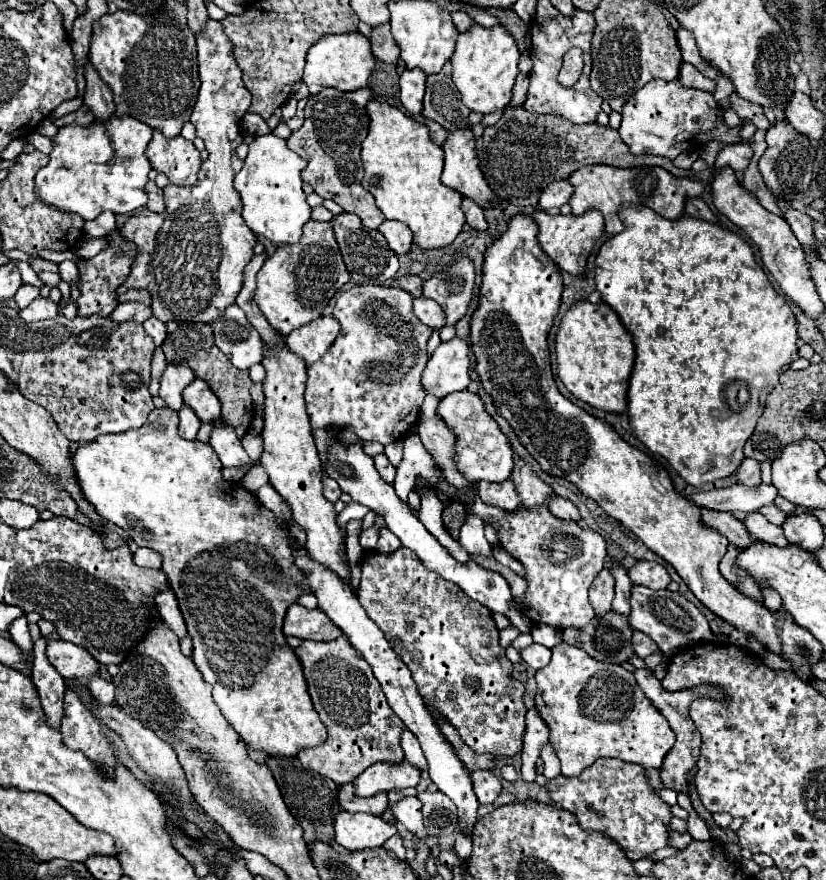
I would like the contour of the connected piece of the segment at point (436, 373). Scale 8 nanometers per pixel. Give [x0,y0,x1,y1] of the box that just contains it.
[421,337,469,399]

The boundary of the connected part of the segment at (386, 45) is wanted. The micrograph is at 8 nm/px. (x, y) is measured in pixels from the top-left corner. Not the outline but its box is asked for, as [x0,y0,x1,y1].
[369,27,399,63]

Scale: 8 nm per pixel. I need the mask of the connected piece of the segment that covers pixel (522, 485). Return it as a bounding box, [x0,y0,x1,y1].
[511,457,555,509]

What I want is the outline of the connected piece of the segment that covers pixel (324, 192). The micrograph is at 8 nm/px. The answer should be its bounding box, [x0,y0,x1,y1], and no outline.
[287,87,385,229]

